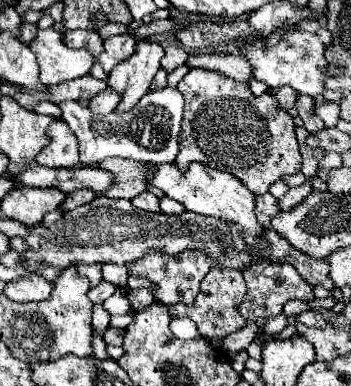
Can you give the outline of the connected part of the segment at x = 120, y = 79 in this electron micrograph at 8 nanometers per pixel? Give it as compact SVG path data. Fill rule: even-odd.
M145 39L137 43L131 57L127 57L109 73L109 85L117 93L121 93L121 103L117 107L119 113L133 109L135 103L145 93L149 93L149 85L159 71L159 61L163 55L163 47L159 47L151 39Z

